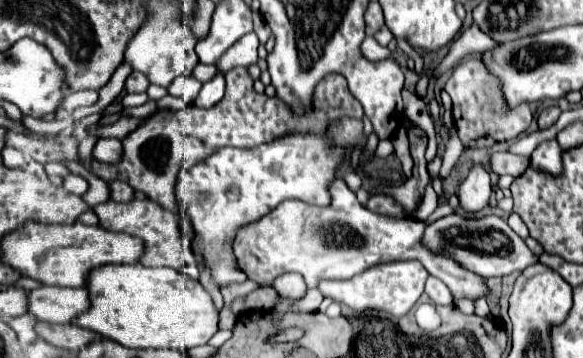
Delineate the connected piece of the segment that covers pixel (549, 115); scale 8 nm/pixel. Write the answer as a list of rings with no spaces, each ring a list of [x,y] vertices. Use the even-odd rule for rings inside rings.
[[[550,106],[550,108],[546,108],[546,110],[542,110],[542,114],[540,114],[540,118],[538,118],[538,126],[544,130],[544,128],[550,128],[556,120],[558,120],[558,116],[562,114],[562,110],[558,108],[558,106]]]

